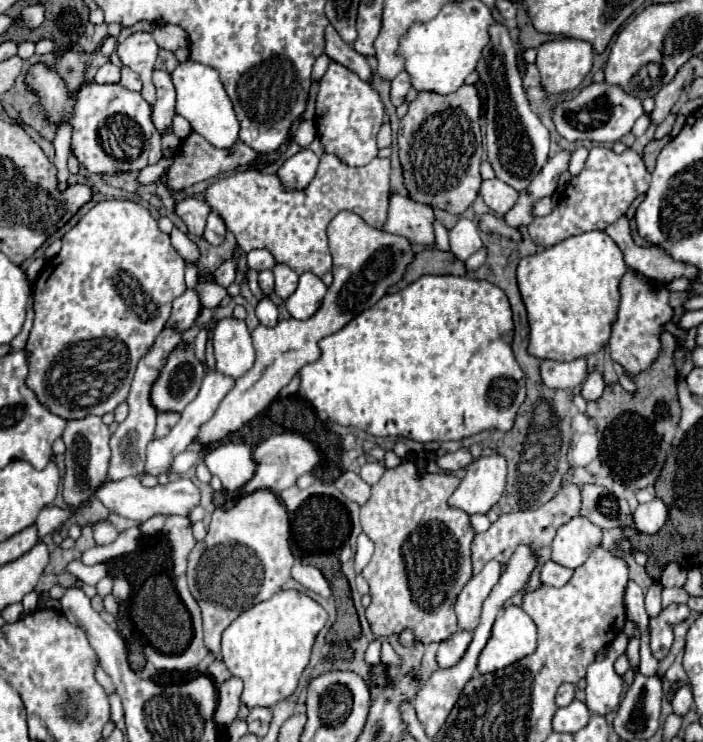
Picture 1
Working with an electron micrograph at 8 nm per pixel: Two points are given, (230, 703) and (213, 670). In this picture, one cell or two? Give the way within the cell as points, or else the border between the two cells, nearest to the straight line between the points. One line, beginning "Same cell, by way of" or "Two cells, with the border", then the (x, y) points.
Two cells, with the border (217, 685), (221, 685), (221, 682), (227, 681), (229, 678), (232, 678), (233, 676)

